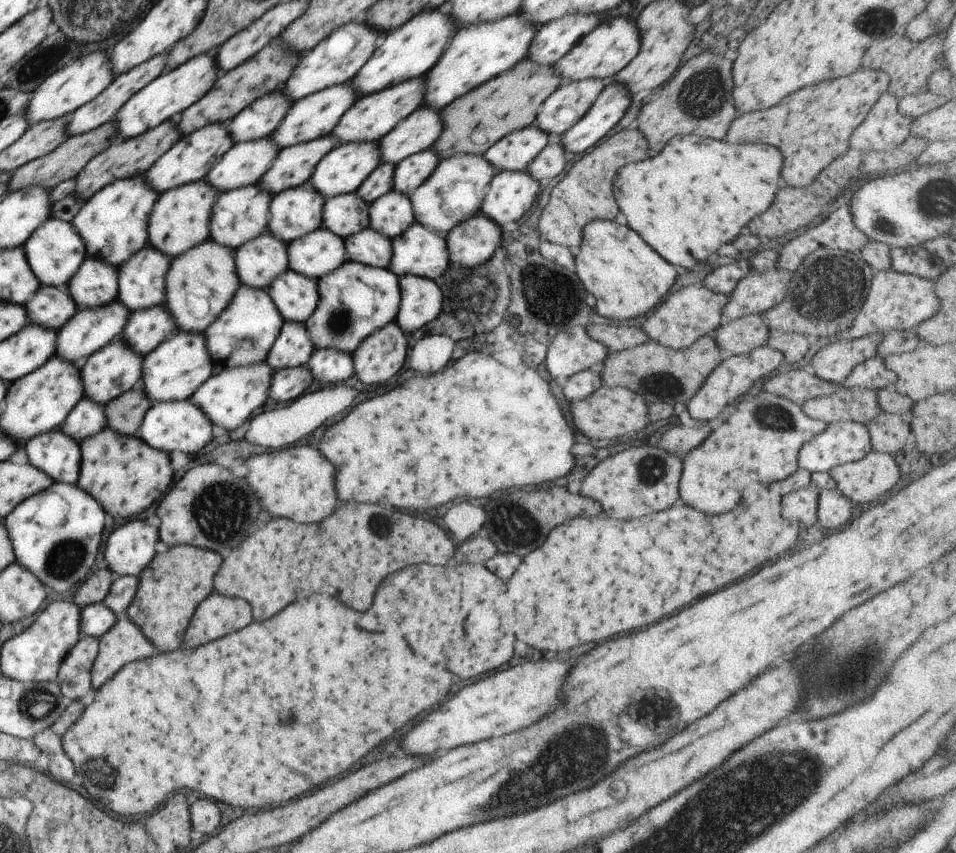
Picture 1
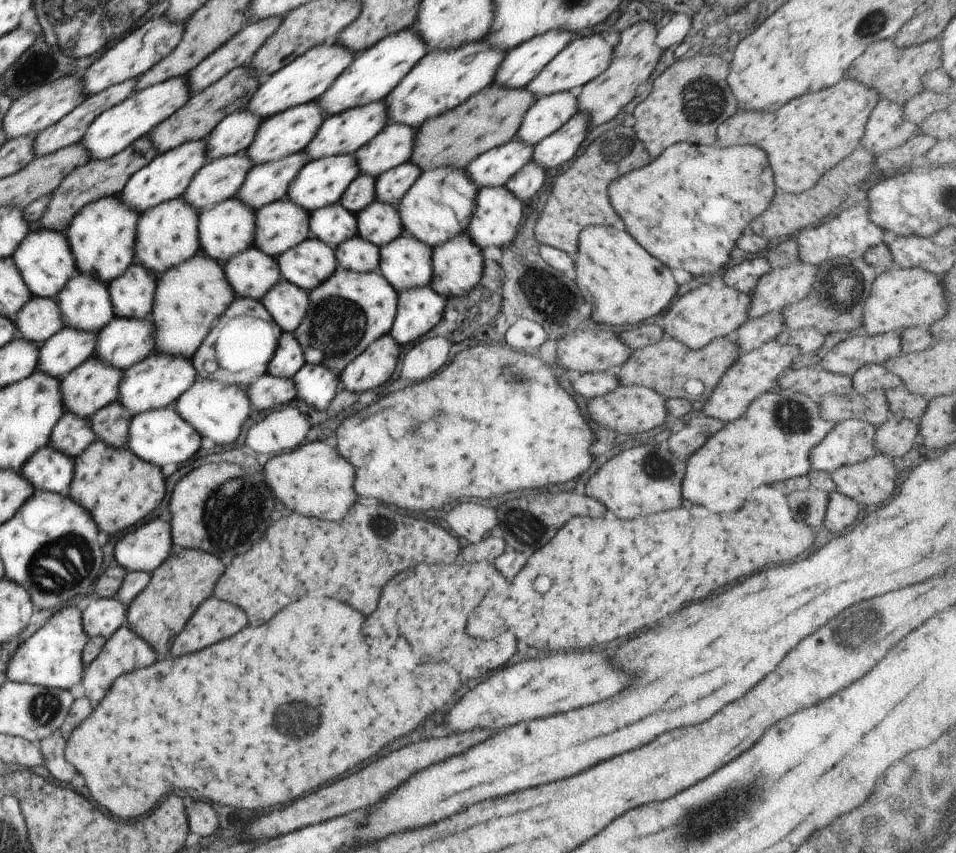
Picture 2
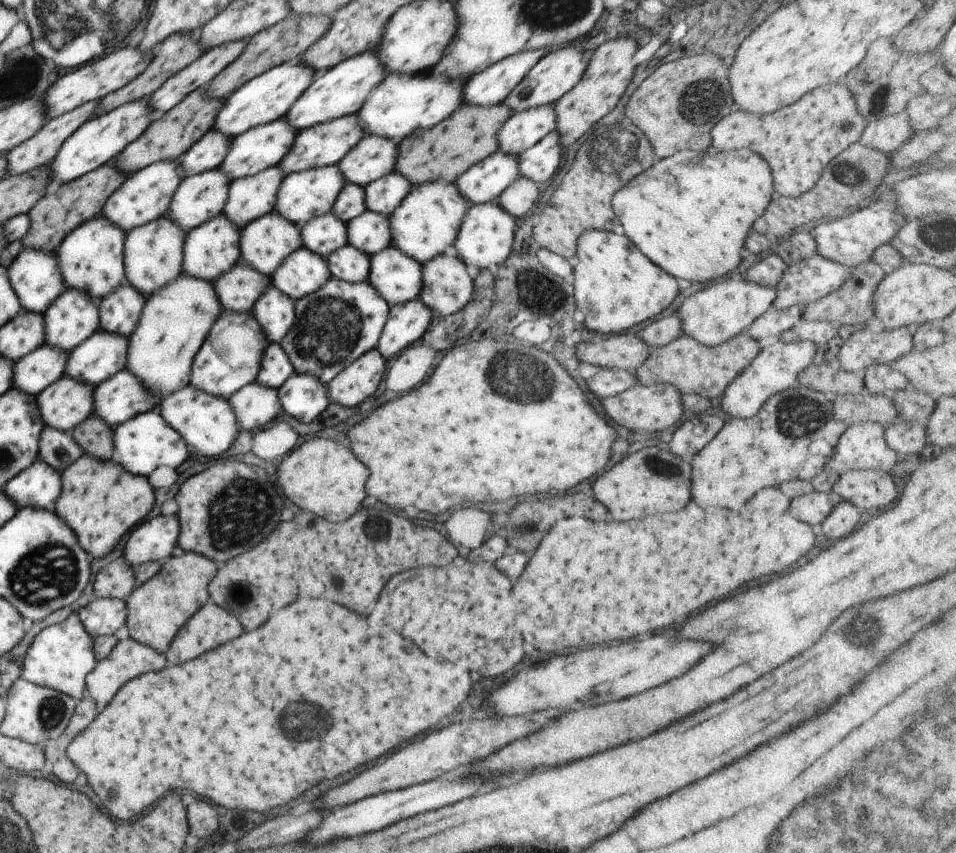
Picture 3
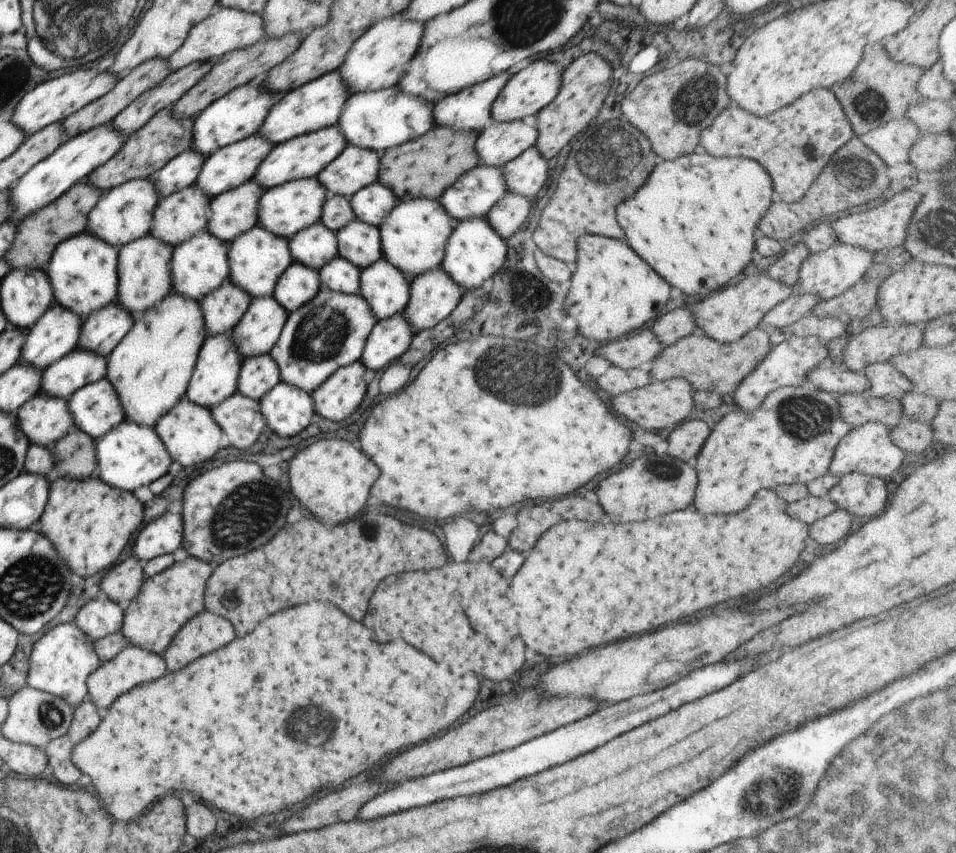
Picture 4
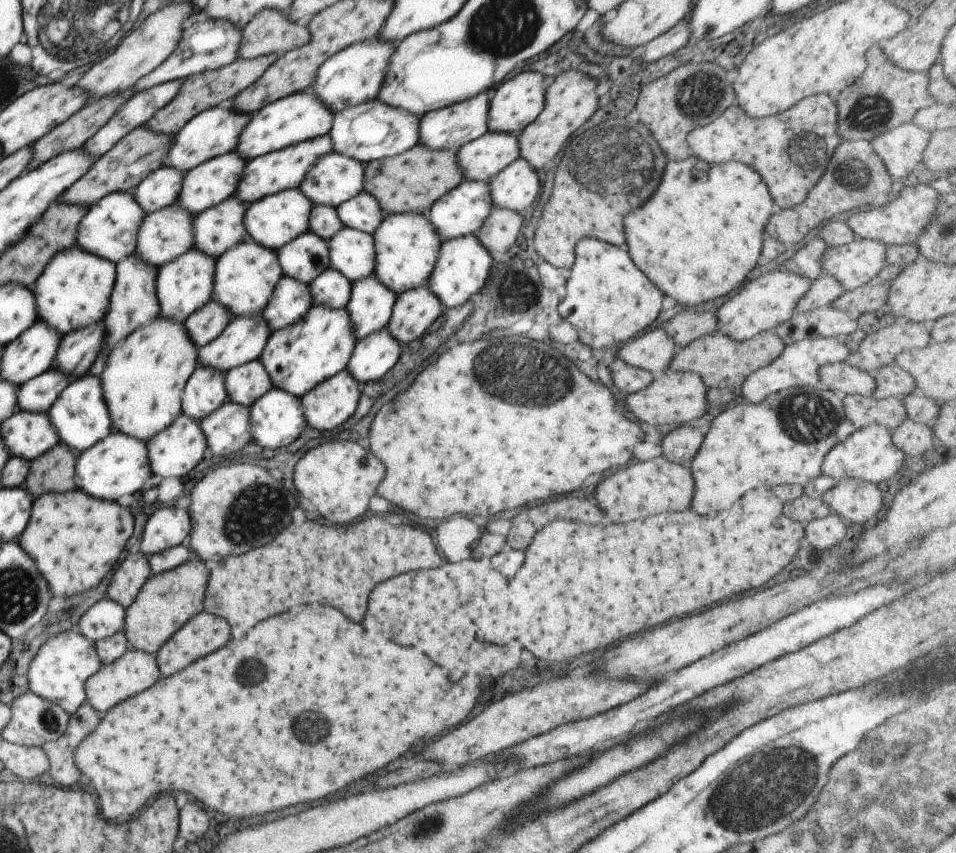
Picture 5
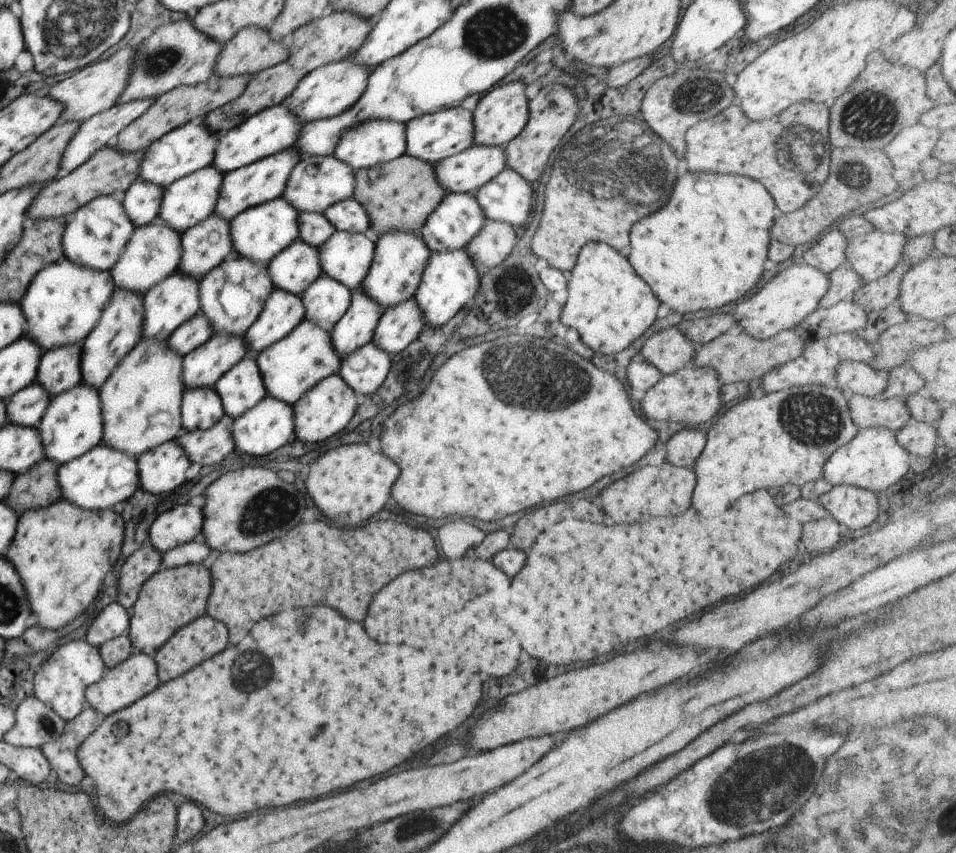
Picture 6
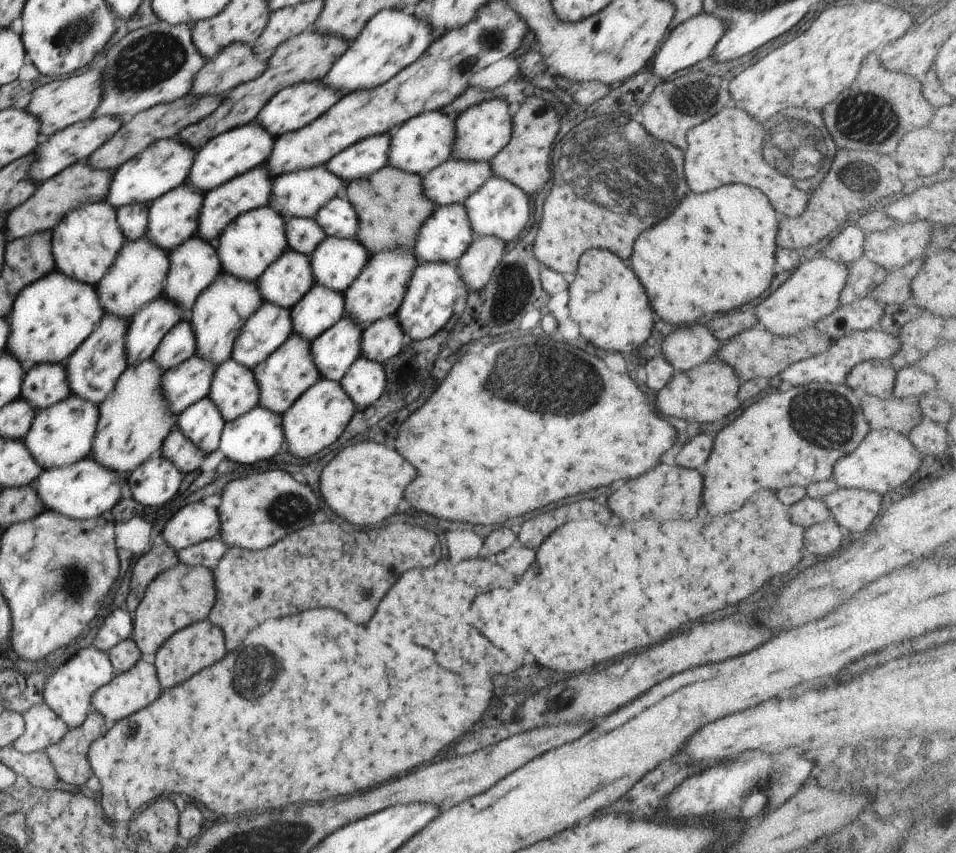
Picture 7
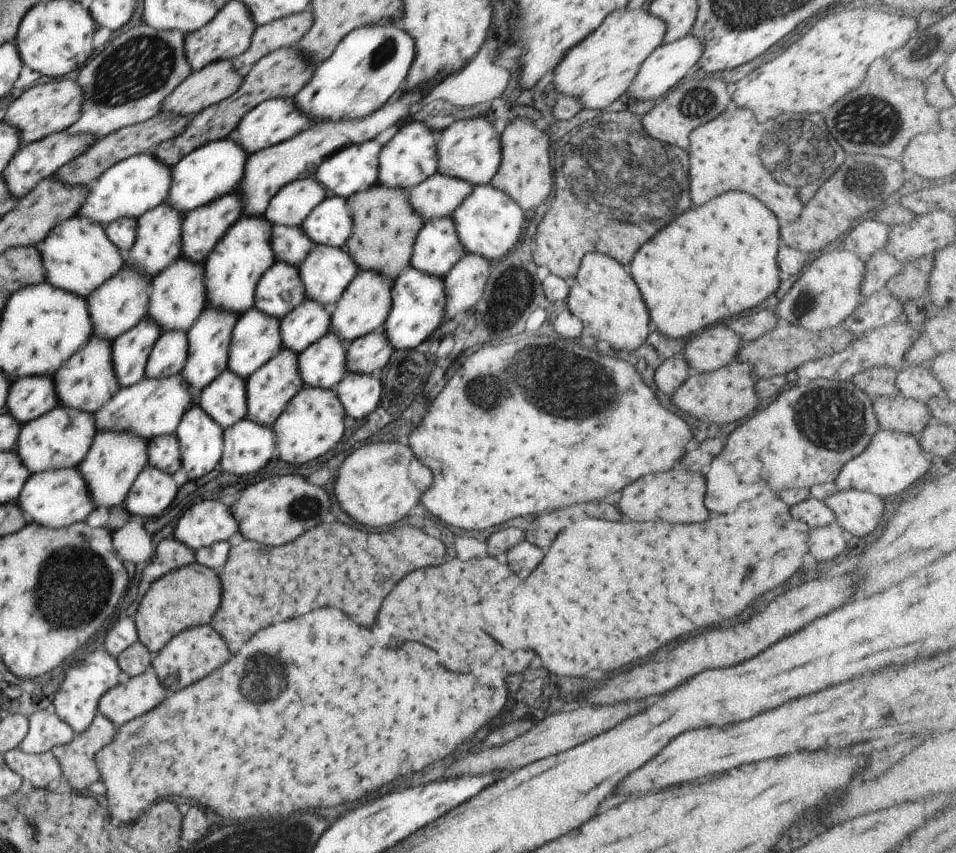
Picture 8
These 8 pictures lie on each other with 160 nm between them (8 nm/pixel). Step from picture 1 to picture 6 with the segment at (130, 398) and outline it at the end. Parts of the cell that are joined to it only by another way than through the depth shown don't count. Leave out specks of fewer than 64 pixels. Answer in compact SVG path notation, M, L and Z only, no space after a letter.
M45 458L26 474L15 476L5 503L16 512L16 516L20 517L30 509L50 506L63 498L57 481L58 468L53 460Z

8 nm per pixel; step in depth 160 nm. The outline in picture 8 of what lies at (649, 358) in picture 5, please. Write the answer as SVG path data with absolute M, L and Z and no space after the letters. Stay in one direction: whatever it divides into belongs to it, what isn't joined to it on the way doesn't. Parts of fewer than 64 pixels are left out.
M714 324L689 338L681 352L690 370L701 373L727 365L742 344L741 338L725 324Z

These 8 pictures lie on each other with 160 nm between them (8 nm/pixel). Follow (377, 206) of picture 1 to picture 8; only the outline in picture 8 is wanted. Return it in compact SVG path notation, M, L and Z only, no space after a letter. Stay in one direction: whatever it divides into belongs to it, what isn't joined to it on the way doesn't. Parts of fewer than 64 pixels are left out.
M315 245L299 267L306 298L332 308L360 272L348 248Z

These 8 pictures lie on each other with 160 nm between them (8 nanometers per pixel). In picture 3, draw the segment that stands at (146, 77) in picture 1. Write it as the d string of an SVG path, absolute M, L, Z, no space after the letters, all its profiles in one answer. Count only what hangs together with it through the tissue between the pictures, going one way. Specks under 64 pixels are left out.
M91 100L59 117L51 118L48 122L44 123L44 126L34 136L31 136L28 140L25 140L22 144L19 144L16 148L9 151L7 154L7 176L25 173L32 169L49 165L56 158L62 143L75 130L78 130L86 121L95 116L95 111L99 106L97 102L97 100Z

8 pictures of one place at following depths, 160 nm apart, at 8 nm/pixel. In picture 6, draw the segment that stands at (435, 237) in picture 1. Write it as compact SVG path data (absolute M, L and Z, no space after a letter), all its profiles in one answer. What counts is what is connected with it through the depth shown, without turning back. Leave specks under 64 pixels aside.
M361 288L354 289L351 294L348 311L330 331L332 344L341 359L373 340L374 330L382 316L378 304L366 296Z

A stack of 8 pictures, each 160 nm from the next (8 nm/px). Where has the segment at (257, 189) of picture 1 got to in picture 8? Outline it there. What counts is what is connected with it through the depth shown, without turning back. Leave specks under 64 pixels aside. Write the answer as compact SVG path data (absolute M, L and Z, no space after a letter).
M147 317L112 341L113 367L121 388L145 377L149 354L161 334L158 323Z

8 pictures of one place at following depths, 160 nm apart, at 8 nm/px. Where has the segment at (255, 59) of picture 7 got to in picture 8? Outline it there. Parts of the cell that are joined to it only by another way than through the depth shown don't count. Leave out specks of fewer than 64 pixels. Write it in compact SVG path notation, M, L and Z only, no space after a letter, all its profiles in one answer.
M232 60L212 62L208 66L192 72L183 83L180 83L165 100L161 111L178 113L190 120L205 108L232 96L232 93L235 93L242 86L244 79L244 76L234 68Z

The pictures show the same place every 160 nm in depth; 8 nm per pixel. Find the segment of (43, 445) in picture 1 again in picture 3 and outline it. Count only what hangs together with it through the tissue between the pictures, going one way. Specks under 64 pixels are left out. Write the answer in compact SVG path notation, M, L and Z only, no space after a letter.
M37 459L32 466L12 477L2 489L15 500L18 509L38 507L52 511L61 488L61 472L46 464L46 461Z

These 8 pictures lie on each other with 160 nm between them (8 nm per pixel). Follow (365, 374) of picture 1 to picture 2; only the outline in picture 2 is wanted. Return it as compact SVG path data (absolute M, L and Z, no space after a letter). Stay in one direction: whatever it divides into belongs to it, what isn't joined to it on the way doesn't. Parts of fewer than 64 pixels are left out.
M390 333L374 340L340 373L341 389L364 392L382 386L396 370L400 347Z

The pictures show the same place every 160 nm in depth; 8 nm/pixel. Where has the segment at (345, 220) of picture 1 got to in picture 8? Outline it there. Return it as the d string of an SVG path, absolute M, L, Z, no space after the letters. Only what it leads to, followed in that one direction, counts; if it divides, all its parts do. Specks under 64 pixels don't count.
M276 260L256 285L254 306L282 320L305 298L299 267Z

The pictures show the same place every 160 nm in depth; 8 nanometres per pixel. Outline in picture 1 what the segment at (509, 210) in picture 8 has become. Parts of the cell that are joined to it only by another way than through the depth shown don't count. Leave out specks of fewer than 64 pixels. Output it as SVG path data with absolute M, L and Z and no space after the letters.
M618 81L607 82L604 90L588 112L572 127L560 136L565 151L572 156L584 152L598 142L622 120L632 104L624 84Z

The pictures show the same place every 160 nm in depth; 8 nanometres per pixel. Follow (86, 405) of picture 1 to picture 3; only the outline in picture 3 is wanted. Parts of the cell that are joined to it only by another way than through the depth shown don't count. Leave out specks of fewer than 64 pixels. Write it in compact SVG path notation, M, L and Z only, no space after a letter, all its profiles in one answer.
M48 426L43 428L38 459L62 472L83 454L83 448L72 435Z

